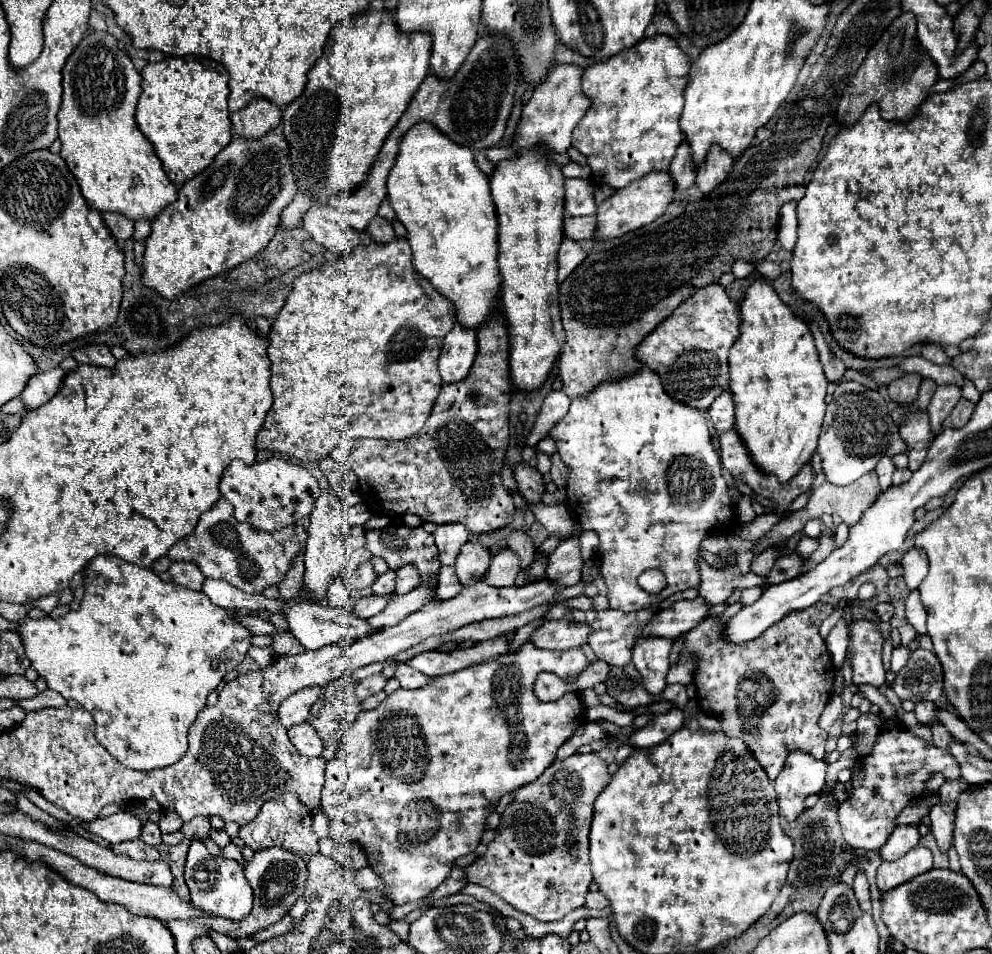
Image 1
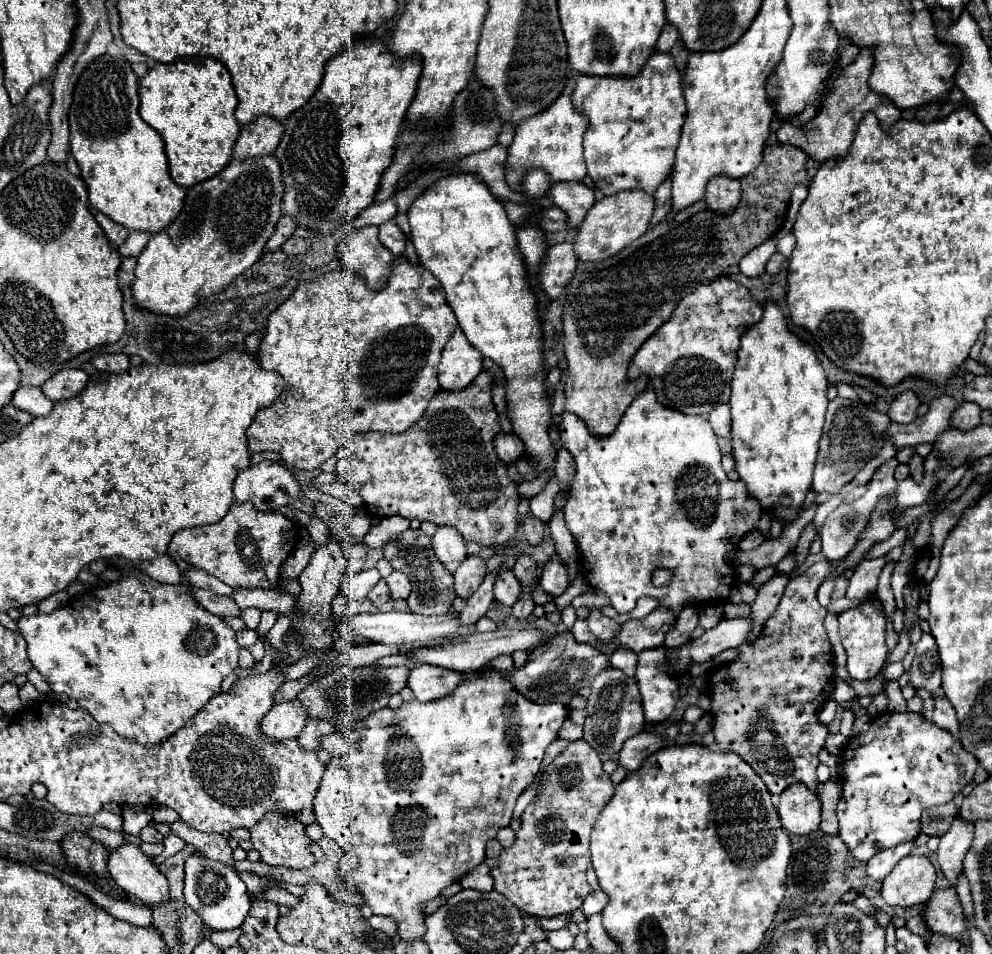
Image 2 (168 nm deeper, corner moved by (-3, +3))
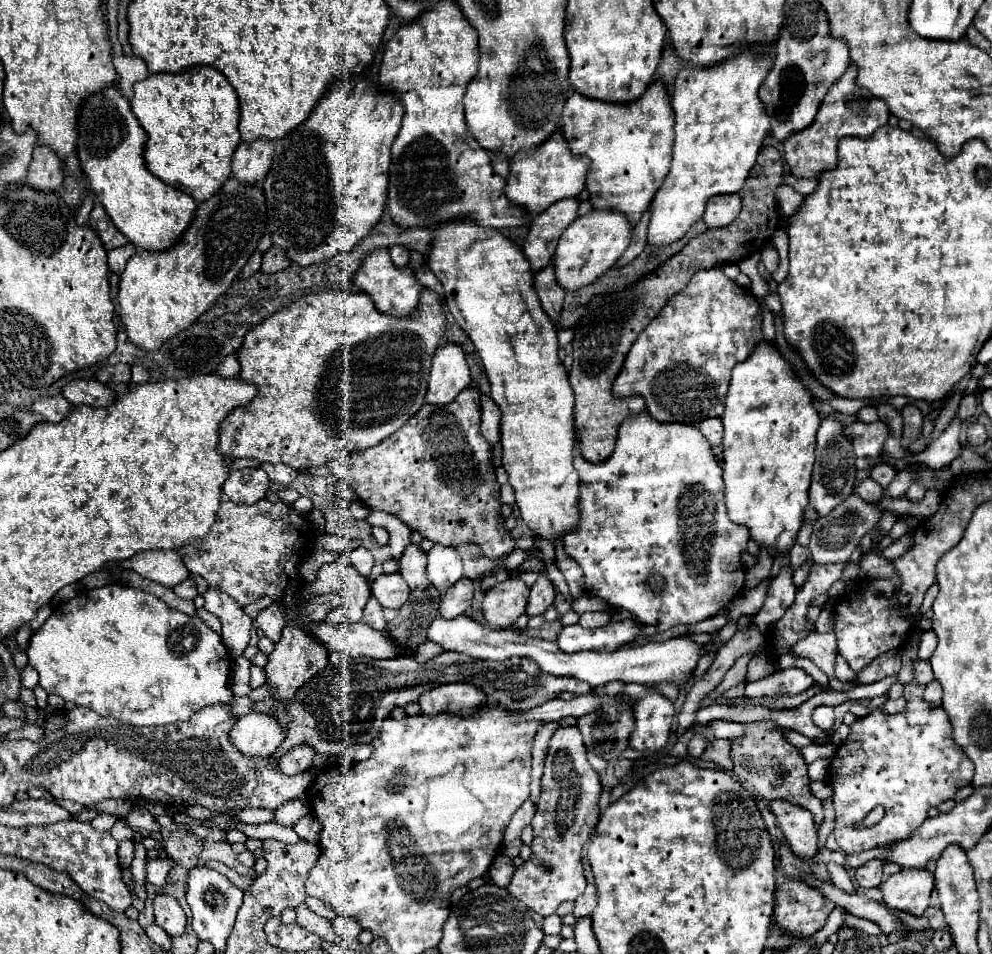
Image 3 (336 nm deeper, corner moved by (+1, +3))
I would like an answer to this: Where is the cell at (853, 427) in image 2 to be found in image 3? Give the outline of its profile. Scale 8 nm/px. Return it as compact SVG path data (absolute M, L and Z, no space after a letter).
M825 418L817 432L817 448L815 448L815 468L813 480L809 488L809 506L817 512L817 516L831 514L843 500L847 500L853 492L855 484L855 460L853 460L853 446L845 442L841 436L843 426L833 418Z

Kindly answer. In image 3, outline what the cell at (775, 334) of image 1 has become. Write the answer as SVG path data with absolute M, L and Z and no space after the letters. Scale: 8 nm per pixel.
M761 342L761 346L757 346L745 362L733 368L725 398L725 414L721 420L725 426L723 482L729 518L735 524L747 526L749 538L767 548L773 556L789 552L797 542L797 532L803 524L803 514L809 504L807 490L815 462L815 434L821 422L817 410L813 408L811 392L803 388L779 350L767 342Z

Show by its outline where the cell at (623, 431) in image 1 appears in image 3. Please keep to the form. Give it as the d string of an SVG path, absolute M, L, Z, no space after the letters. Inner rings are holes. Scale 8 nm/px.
M641 412L621 424L617 446L609 460L591 464L583 456L577 456L575 468L581 478L581 520L577 532L565 536L563 544L567 556L581 566L589 596L629 610L641 624L653 624L659 632L713 618L739 596L745 582L741 554L747 550L749 530L733 524L725 512L723 472L699 428L689 424L661 424L647 416L647 412ZM651 574L667 578L661 594L647 588L645 580Z

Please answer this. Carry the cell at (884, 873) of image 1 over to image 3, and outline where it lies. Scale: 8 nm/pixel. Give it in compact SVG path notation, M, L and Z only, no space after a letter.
M903 868L901 872L889 876L881 886L887 908L909 912L913 916L921 916L927 910L931 890L933 874L929 870L921 872L917 868Z

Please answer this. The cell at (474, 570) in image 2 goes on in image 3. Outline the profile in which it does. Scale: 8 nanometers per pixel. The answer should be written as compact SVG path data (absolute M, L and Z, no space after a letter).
M459 580L441 598L439 616L445 620L453 620L453 618L461 616L471 606L471 600L473 600L473 582L471 580Z

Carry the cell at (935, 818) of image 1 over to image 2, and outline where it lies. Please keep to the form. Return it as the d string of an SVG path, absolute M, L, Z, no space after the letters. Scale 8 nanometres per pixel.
M955 816L951 828L941 836L937 850L939 868L949 878L951 886L955 886L957 874L963 870L963 856L971 848L971 842L973 842L973 824L969 824L961 816Z

